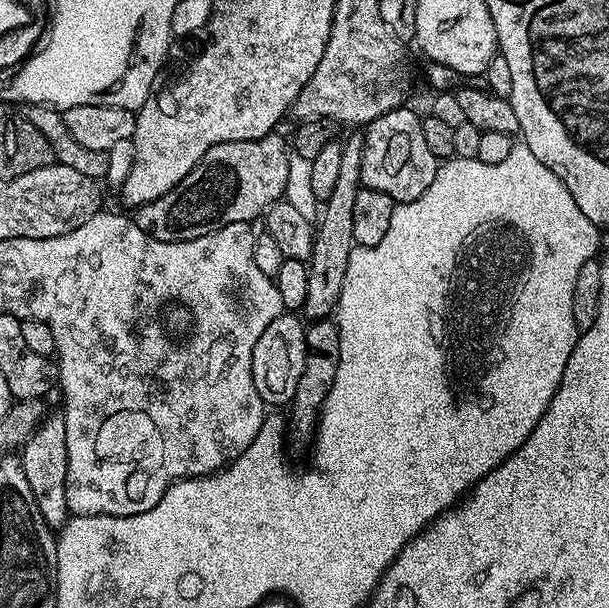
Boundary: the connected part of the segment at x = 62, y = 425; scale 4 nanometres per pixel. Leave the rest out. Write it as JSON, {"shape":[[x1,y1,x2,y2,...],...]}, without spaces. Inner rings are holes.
{"shape":[[50,412,37,426,37,430,27,438,25,444,19,450,23,475,27,475,27,484,31,486,31,495,35,495,35,504,39,507,39,515,49,525,49,528,57,531,69,520,71,514,67,507,67,423,64,412]]}

